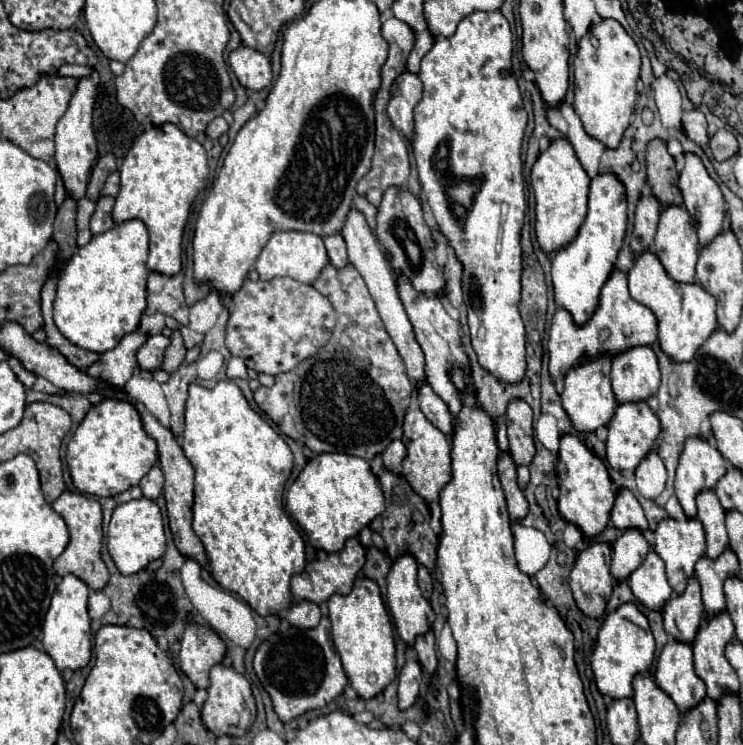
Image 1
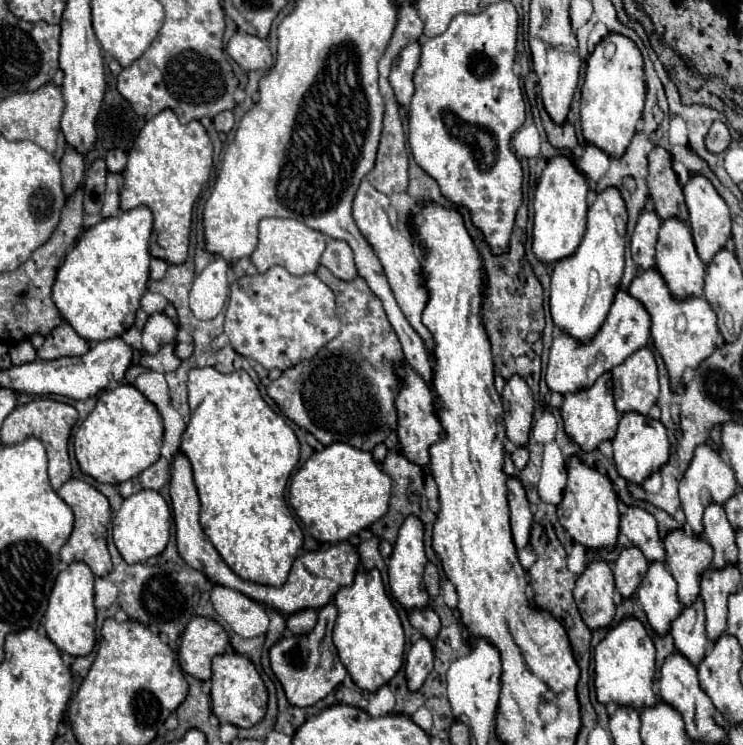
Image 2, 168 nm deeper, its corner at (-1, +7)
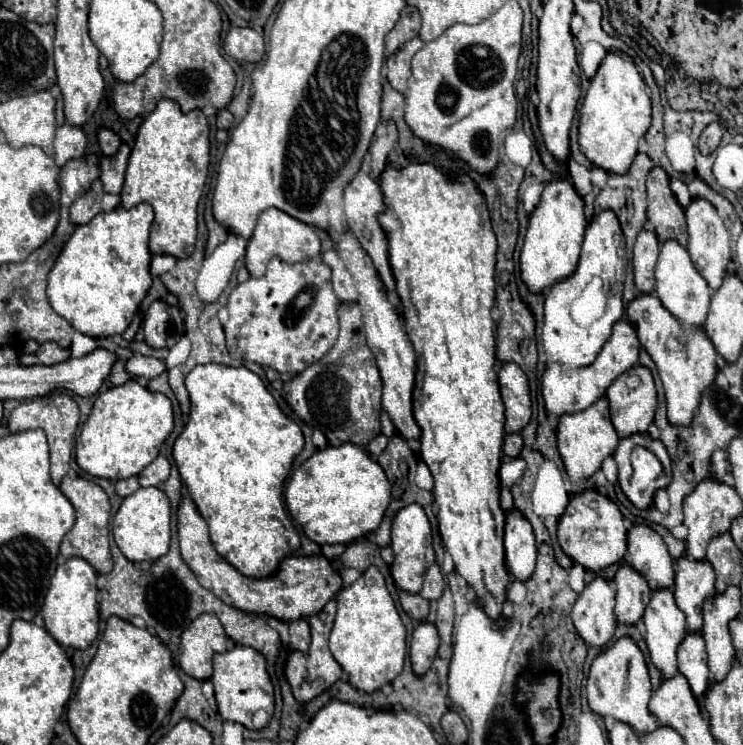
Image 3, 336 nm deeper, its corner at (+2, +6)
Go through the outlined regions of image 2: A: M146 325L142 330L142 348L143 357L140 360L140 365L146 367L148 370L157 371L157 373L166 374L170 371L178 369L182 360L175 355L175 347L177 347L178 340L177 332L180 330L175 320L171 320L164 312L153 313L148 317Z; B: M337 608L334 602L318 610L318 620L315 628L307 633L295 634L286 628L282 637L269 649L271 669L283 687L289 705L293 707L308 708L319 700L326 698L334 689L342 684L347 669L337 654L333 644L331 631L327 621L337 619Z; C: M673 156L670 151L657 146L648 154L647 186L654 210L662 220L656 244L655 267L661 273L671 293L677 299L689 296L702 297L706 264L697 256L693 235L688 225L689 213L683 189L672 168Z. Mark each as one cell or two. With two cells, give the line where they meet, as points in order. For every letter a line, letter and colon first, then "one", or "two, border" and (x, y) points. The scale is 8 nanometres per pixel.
A: two, border (176, 340), (163, 344), (152, 354), (144, 353)
B: one
C: two, border (662, 221), (669, 216), (676, 216), (687, 222)

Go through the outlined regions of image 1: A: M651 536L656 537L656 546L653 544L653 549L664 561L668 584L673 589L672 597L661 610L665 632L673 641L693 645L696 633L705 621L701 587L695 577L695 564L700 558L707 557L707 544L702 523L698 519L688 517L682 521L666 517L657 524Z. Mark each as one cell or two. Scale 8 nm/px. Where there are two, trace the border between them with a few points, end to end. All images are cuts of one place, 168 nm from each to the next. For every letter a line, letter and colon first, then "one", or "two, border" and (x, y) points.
A: two, border (694, 577), (687, 582), (682, 593), (673, 593)

